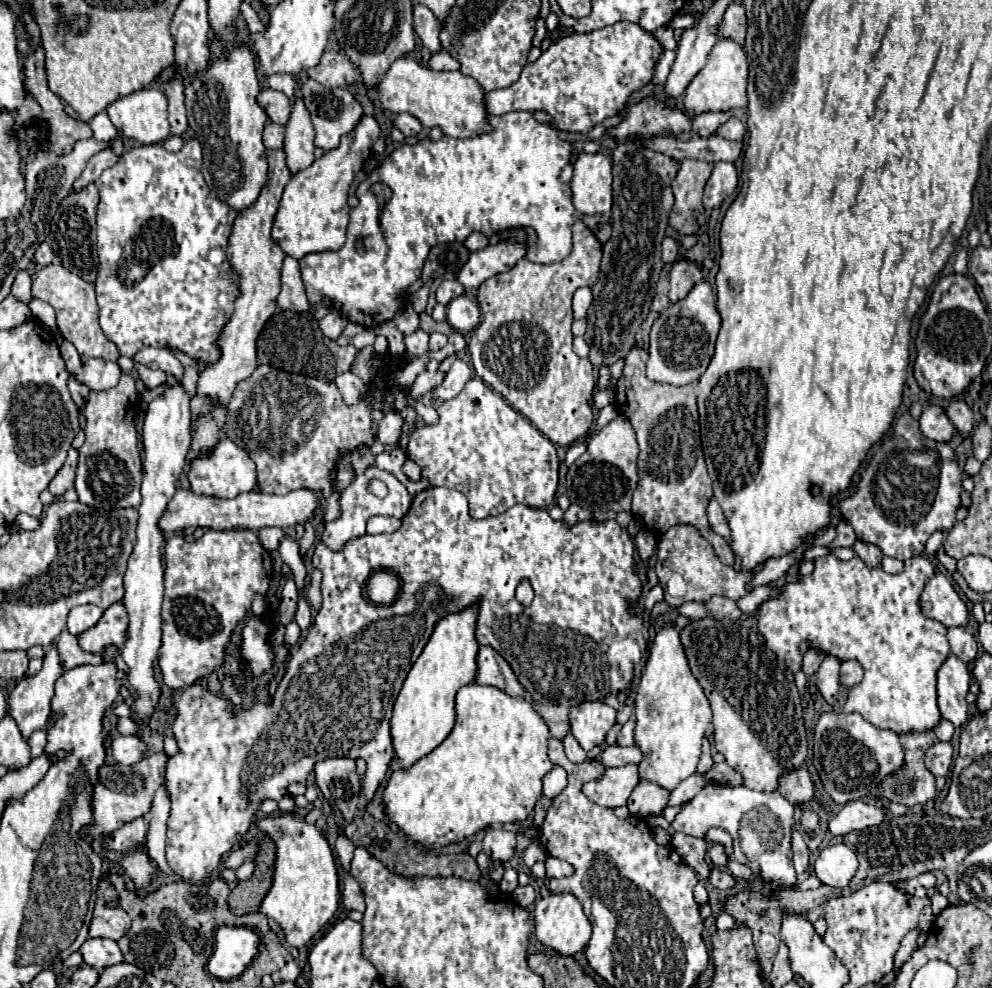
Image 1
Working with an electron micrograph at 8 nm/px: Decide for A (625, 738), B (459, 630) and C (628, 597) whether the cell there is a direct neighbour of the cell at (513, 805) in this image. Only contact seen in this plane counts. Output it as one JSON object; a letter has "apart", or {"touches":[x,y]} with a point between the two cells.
{"A":"apart","B":{"touches":[447,734]},"C":{"touches":[531,698]}}

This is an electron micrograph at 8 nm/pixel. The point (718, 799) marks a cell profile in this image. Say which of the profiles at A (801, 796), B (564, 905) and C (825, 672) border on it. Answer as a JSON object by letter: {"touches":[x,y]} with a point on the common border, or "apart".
{"A":{"touches":[785,798]},"B":"apart","C":"apart"}

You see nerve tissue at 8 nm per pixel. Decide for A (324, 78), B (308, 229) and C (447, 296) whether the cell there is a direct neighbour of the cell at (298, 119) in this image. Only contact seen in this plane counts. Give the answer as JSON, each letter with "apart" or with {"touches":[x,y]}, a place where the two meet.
{"A":"apart","B":{"touches":[304,169]},"C":"apart"}

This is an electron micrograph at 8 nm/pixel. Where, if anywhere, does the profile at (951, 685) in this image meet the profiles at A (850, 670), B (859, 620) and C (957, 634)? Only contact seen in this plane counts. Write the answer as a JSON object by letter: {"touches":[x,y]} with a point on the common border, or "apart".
{"A":"apart","B":{"touches":[936,686]},"C":{"touches":[959,658]}}

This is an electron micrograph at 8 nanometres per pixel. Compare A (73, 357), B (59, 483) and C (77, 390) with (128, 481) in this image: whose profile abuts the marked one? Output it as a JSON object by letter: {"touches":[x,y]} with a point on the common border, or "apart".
{"A":{"touches":[109,388]},"B":{"touches":[76,468]},"C":{"touches":[87,399]}}

